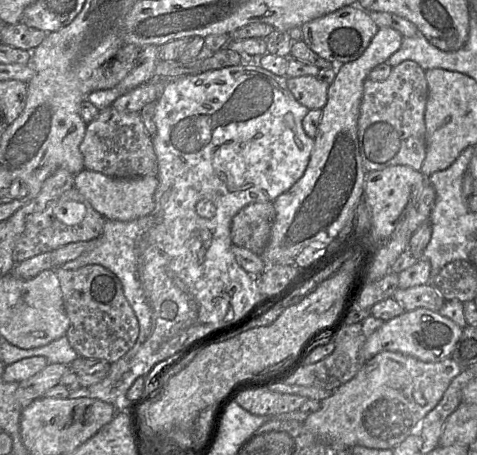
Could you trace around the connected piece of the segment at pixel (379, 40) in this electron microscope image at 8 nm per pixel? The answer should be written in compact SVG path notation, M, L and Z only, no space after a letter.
M389 27L379 28L359 58L337 68L334 81L328 88L327 103L322 108L322 116L306 170L290 189L273 201L275 220L268 244L261 253L266 267L295 264L295 258L300 252L314 242L331 244L328 249L333 249L345 244L350 239L354 229L355 210L363 199L365 178L368 173L362 164L358 142L358 118L363 96L363 83L373 68L388 61L389 57L399 50L402 40L403 36L397 30Z

